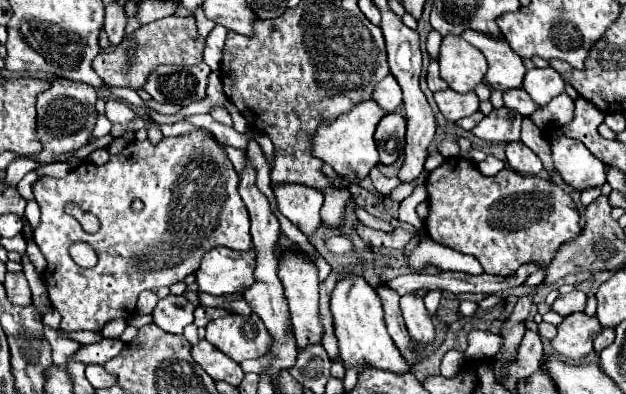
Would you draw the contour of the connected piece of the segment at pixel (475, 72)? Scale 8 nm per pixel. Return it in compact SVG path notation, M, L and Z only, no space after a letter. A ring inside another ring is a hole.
M444 35L440 45L440 75L450 89L458 93L474 91L484 79L488 63L482 51L464 41L460 35Z

